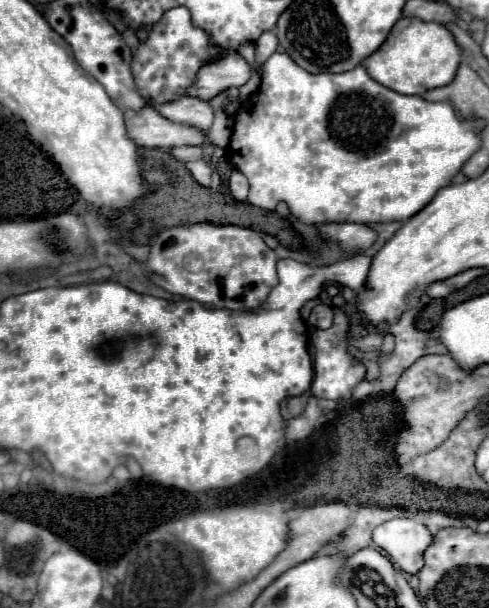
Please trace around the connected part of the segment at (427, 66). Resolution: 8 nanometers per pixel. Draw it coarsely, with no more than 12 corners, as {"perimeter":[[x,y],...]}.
{"perimeter":[[400,18],[362,66],[422,96],[450,84],[462,52],[444,24]]}

